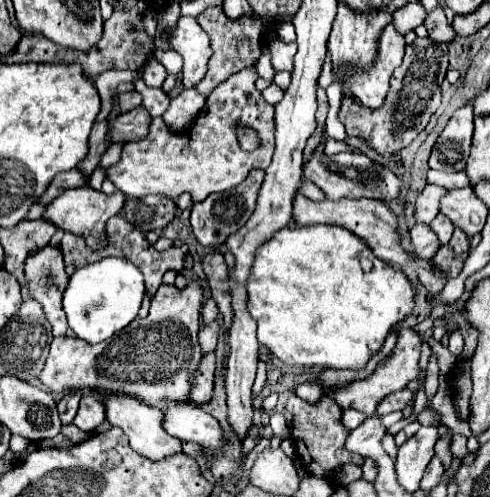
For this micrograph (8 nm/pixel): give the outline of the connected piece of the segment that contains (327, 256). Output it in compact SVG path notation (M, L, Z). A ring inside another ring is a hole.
M316 224L316 226L298 226L294 230L290 230L290 228L278 230L264 246L258 248L254 268L252 268L252 278L248 280L248 310L258 324L258 342L264 344L276 358L280 358L282 362L286 362L290 366L328 366L332 370L346 370L346 368L362 370L368 364L368 360L382 350L386 336L400 322L404 322L408 316L412 316L414 308L416 308L416 288L414 288L412 280L408 280L406 274L392 268L388 262L380 260L360 236L352 234L350 230L346 230L342 226Z

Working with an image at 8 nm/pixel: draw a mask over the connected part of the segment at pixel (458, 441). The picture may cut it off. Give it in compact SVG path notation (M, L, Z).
M454 434L452 446L450 446L454 460L462 460L462 456L466 456L466 454L468 454L466 444L468 444L468 438L466 438L466 436L462 436L462 434Z

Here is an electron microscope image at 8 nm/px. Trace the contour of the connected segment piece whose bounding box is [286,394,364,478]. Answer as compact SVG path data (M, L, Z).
M324 394L316 404L310 404L308 400L300 400L300 398L290 398L286 402L286 408L288 408L288 412L292 412L292 434L290 434L292 442L300 454L300 458L304 460L306 468L314 476L328 478L330 472L334 472L334 468L344 462L354 462L354 464L362 466L364 458L360 454L350 454L344 448L348 430L344 430L344 426L340 426L342 408L336 404L336 400L330 394Z

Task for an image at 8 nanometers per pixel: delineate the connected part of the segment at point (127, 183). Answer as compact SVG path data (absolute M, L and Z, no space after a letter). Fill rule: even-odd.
M244 68L224 80L206 98L194 124L182 132L170 132L162 118L154 118L148 134L142 140L128 142L120 162L110 166L106 176L128 198L144 198L148 194L178 198L180 194L190 192L192 198L200 202L212 192L224 192L238 186L254 168L266 170L274 152L274 106L266 104L260 90L252 84L256 78L256 68ZM240 126L256 130L260 138L256 150L246 152L240 148L236 136Z

